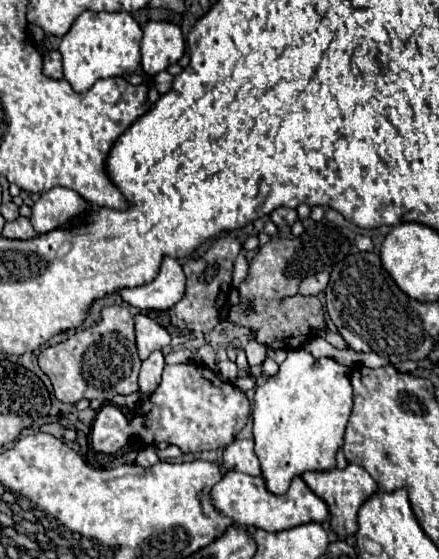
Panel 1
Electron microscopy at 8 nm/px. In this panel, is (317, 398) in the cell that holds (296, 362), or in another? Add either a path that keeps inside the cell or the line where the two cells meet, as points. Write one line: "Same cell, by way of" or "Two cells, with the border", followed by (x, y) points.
Same cell, by way of (308, 380)

